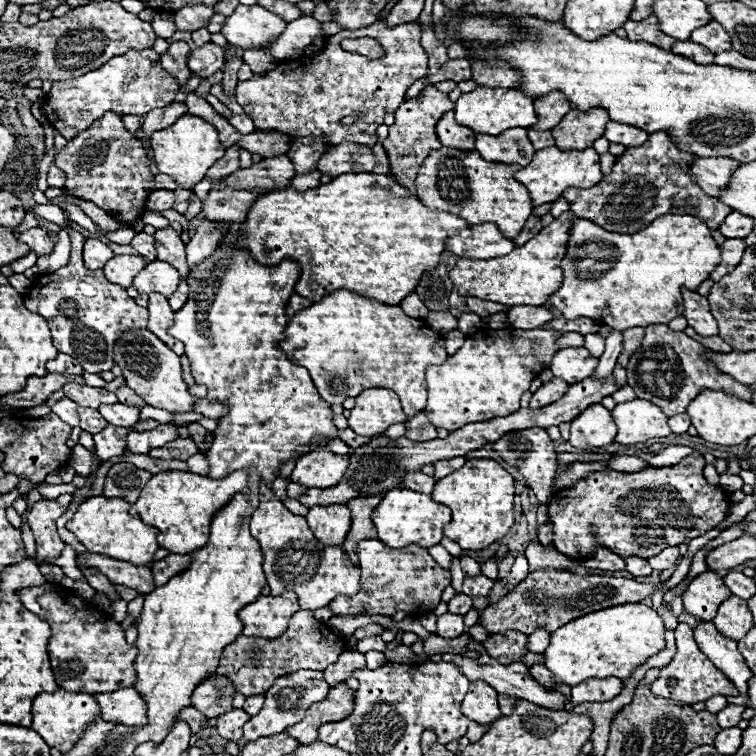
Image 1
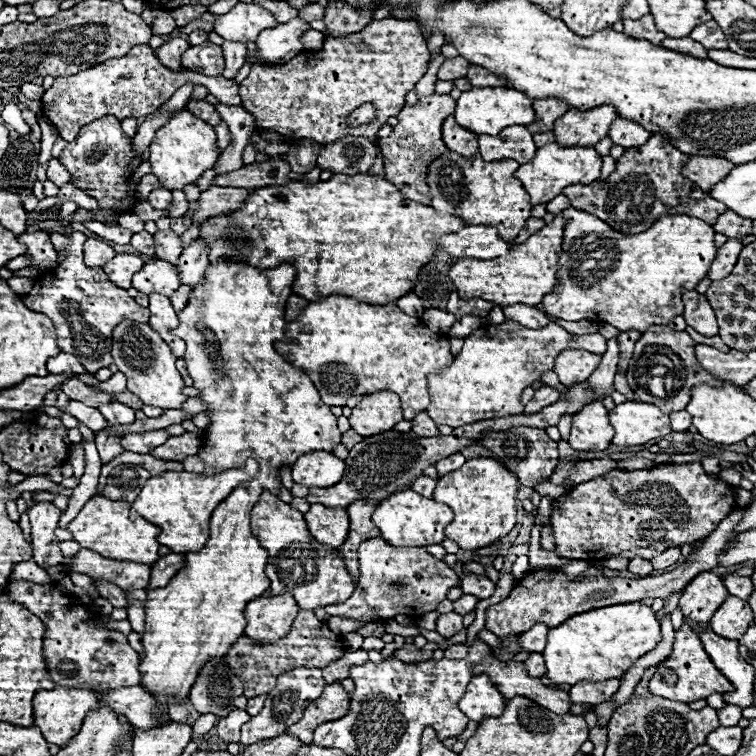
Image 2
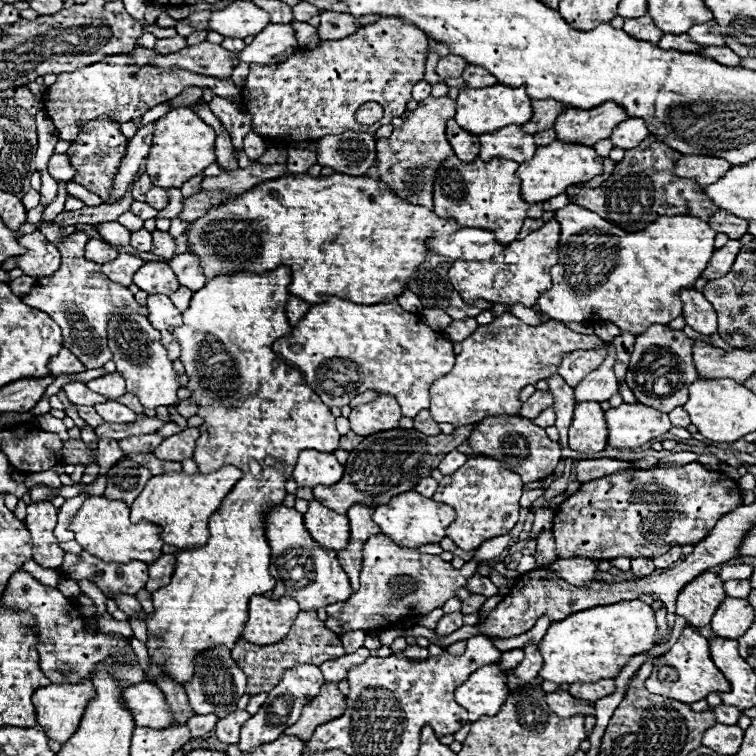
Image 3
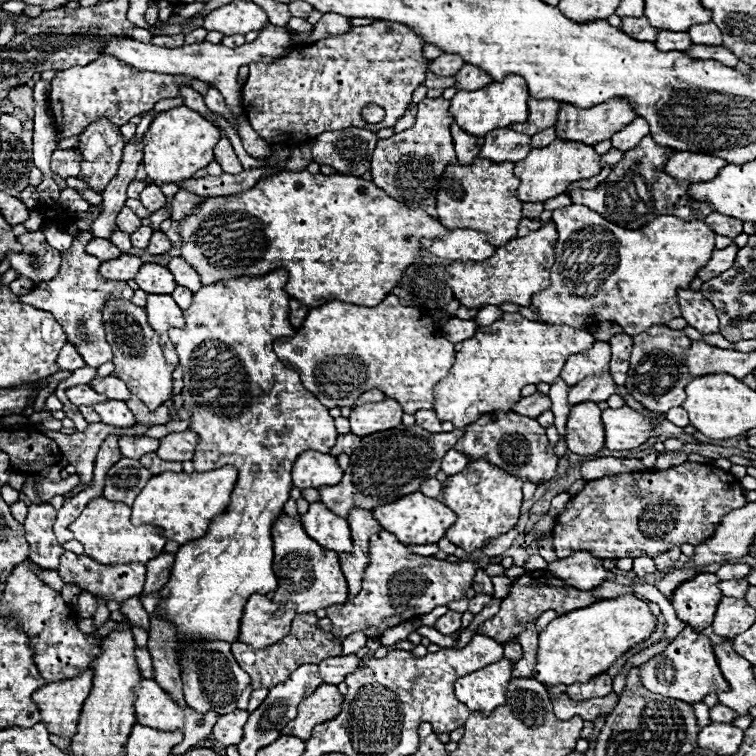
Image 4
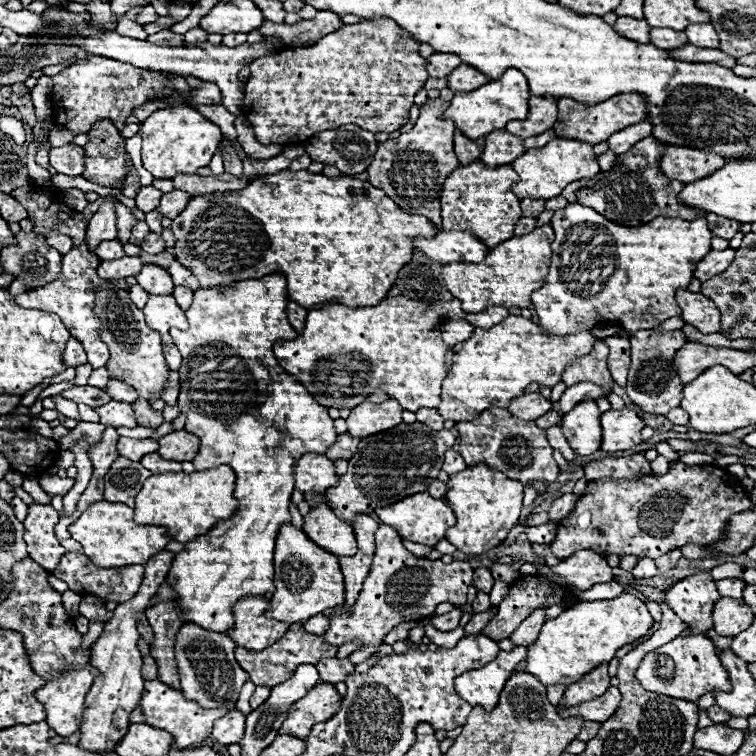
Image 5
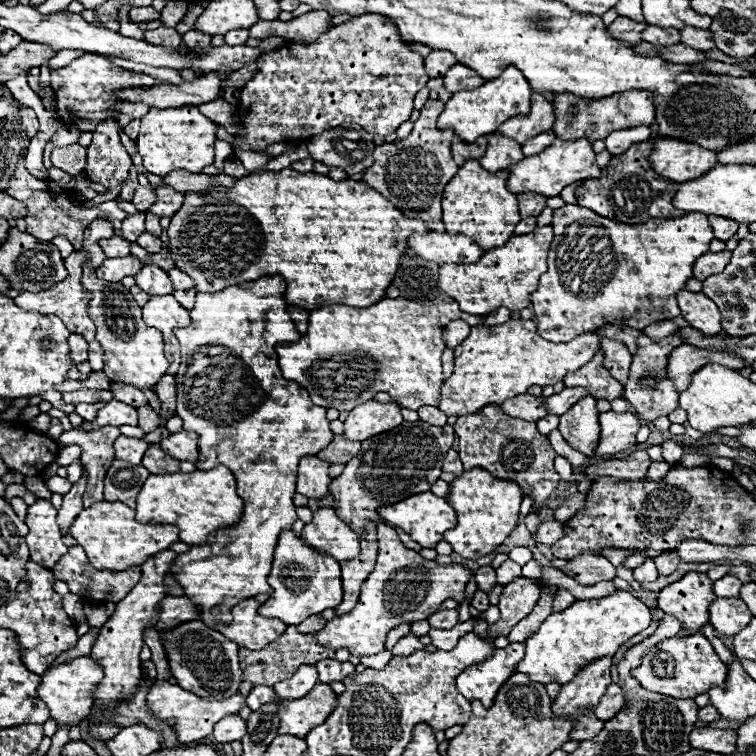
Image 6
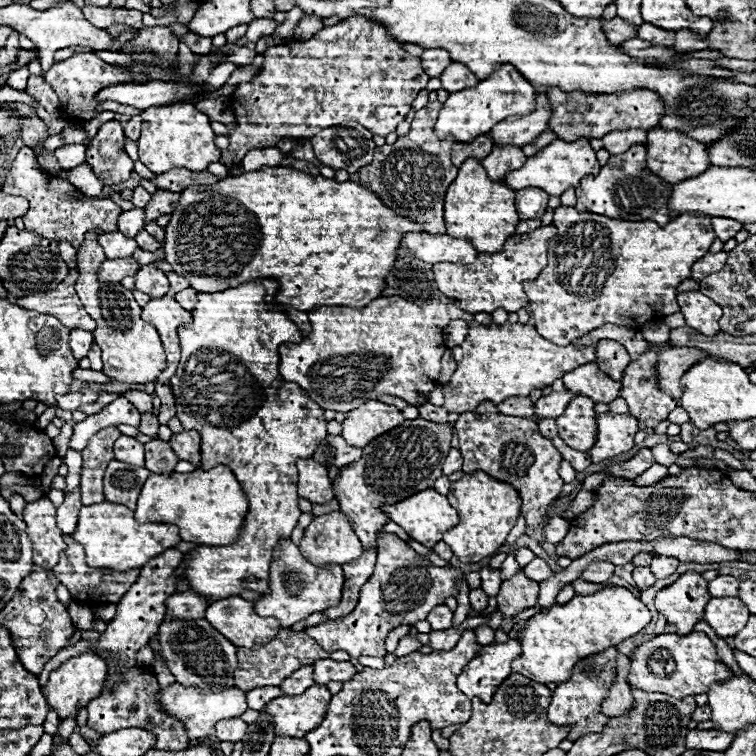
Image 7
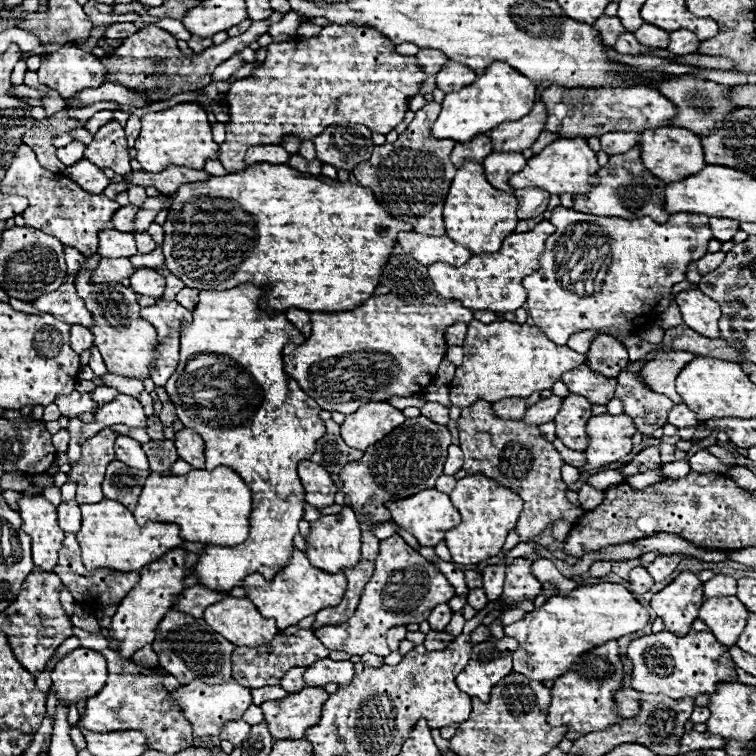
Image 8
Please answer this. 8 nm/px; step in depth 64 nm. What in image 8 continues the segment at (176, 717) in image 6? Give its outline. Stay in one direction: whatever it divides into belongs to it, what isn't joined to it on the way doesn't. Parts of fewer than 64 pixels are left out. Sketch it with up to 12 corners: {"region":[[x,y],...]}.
{"region":[[236,680],[174,690],[196,736],[218,736],[252,704]]}

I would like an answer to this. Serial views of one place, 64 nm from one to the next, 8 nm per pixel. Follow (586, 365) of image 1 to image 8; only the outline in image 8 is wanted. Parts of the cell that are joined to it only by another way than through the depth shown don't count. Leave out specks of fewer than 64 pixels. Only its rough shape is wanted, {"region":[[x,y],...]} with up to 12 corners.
{"region":[[586,364],[562,376],[572,394],[590,404],[614,398],[616,378]]}

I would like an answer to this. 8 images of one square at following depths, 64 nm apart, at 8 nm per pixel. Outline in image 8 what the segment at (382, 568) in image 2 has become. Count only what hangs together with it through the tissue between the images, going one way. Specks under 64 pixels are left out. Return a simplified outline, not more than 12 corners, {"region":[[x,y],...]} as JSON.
{"region":[[398,534],[380,542],[356,614],[314,632],[328,650],[388,656],[392,626],[454,596]]}

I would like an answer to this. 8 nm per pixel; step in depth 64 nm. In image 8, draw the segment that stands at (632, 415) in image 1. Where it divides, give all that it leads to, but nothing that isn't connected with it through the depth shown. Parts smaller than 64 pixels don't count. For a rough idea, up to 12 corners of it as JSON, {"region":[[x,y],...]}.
{"region":[[592,416],[584,472],[622,460],[636,432],[630,416]]}

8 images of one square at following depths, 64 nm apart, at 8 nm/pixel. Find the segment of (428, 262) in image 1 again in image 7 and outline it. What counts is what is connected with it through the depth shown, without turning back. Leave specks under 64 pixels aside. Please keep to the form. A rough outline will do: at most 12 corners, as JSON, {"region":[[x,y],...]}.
{"region":[[264,166],[186,188],[166,262],[194,290],[368,306],[402,234],[358,182]]}

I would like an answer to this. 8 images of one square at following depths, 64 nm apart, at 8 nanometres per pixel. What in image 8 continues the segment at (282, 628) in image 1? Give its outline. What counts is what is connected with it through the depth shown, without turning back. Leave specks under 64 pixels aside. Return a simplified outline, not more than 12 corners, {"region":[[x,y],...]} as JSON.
{"region":[[226,596],[204,612],[234,646],[260,646],[276,636],[246,598]]}

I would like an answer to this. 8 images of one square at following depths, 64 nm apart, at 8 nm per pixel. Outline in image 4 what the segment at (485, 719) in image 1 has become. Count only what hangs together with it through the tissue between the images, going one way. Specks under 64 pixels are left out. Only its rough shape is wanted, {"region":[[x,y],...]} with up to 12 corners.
{"region":[[502,658],[456,680],[470,712],[504,704],[512,662]]}

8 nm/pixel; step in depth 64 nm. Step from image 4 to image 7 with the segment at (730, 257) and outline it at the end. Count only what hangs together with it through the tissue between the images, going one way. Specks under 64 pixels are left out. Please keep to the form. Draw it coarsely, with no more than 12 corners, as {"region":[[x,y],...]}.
{"region":[[708,252],[692,264],[690,276],[700,282],[724,266],[728,252]]}

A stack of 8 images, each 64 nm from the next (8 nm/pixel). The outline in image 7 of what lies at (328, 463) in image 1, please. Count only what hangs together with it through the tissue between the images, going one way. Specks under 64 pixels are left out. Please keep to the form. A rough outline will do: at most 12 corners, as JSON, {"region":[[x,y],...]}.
{"region":[[298,460],[298,494],[312,504],[334,498],[328,470]]}

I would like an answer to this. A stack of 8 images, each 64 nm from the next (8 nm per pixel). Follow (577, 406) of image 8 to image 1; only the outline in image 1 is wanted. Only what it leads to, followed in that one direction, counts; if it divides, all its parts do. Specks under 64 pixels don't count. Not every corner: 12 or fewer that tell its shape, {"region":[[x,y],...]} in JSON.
{"region":[[592,404],[572,420],[570,444],[590,450],[614,442],[610,410]]}

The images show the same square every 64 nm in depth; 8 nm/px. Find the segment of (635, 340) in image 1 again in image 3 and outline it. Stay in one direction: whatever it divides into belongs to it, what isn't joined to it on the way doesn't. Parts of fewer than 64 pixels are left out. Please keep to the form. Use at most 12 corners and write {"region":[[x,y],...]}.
{"region":[[624,332],[612,340],[614,372],[624,382],[636,336]]}

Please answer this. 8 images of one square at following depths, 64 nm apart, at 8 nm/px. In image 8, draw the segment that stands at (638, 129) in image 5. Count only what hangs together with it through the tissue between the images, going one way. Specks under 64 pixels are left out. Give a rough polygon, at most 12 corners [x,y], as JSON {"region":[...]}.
{"region":[[608,132],[600,136],[602,152],[610,156],[636,146],[634,132]]}

